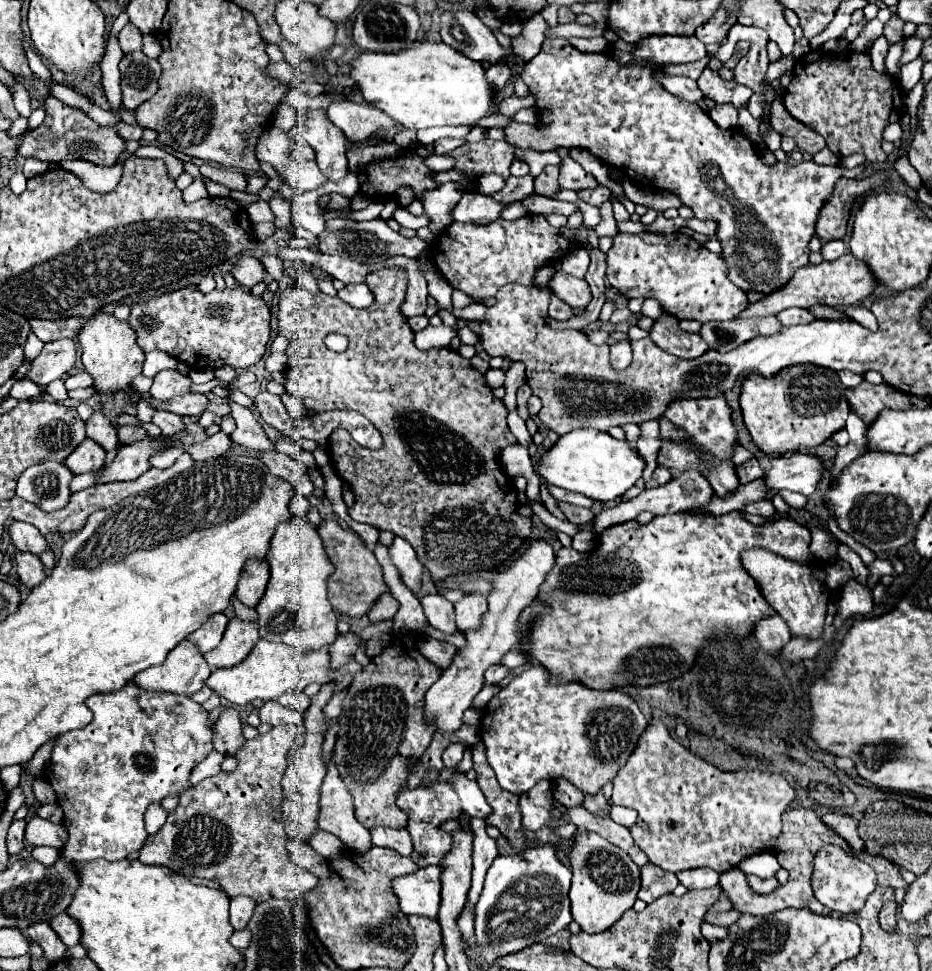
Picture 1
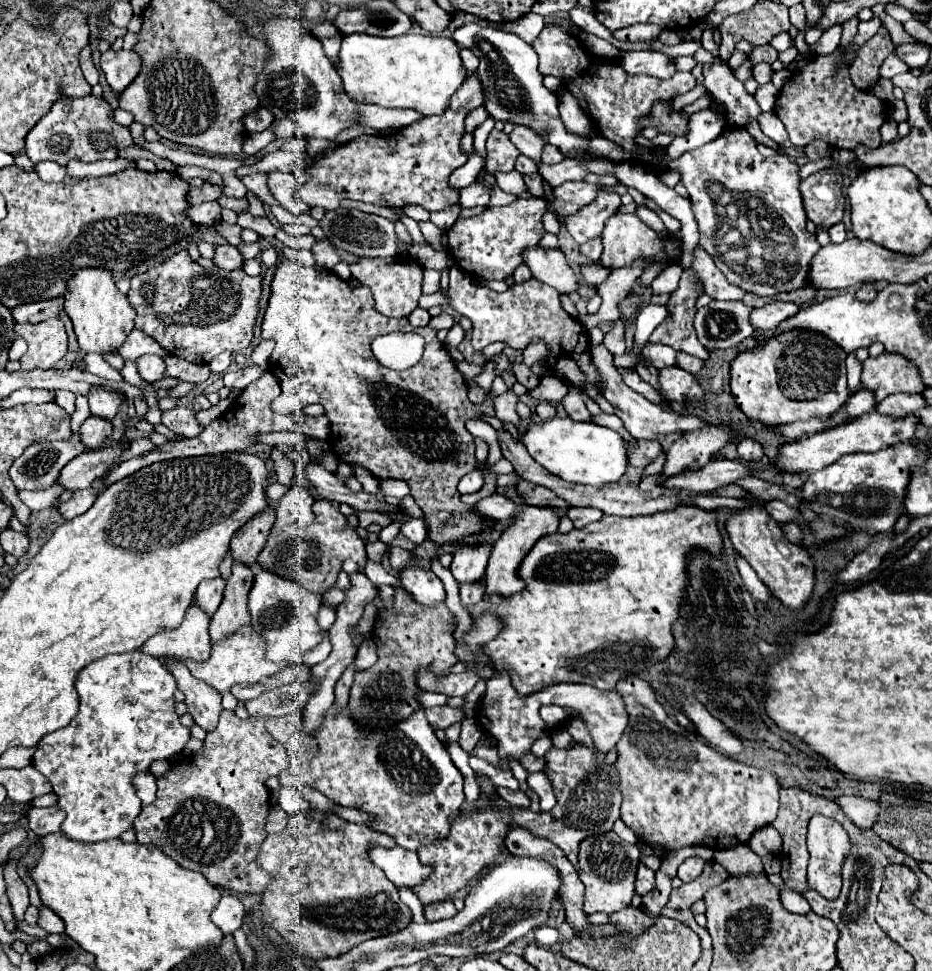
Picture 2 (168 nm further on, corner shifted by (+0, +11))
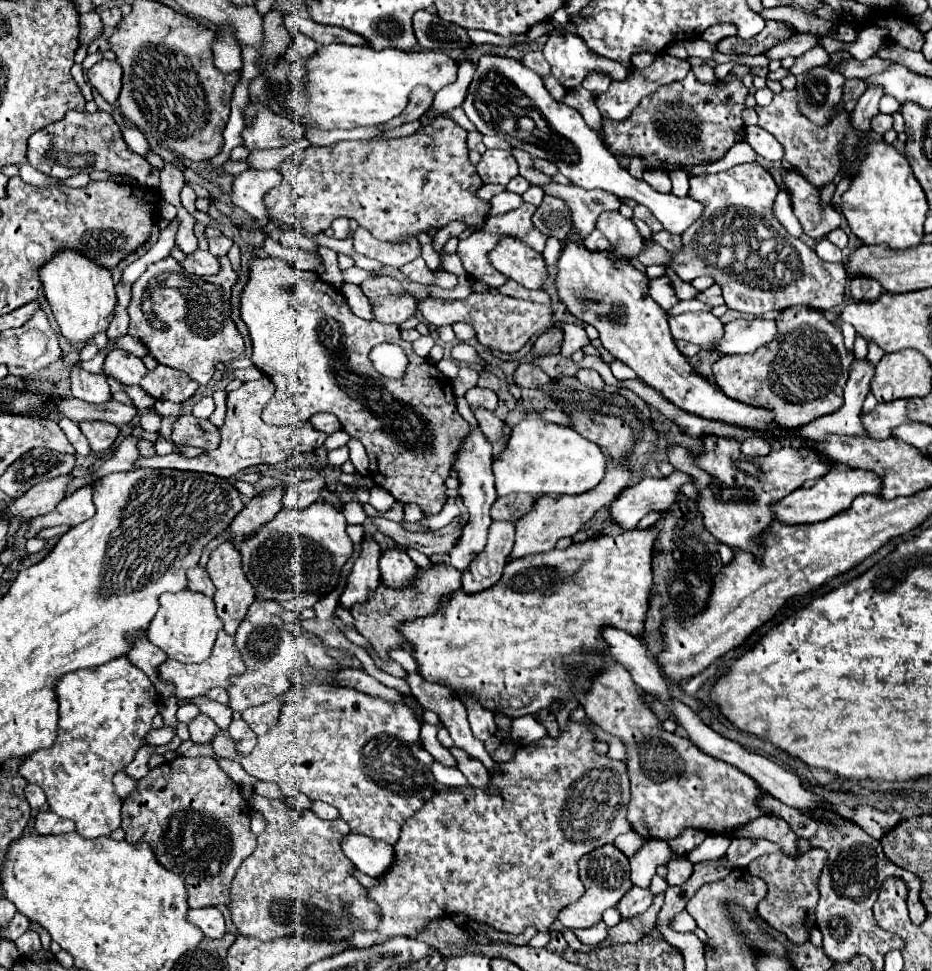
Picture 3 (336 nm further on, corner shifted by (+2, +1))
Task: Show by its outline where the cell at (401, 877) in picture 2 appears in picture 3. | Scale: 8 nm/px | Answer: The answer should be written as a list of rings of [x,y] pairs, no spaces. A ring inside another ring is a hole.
[[[349,833],[345,837],[343,853],[353,861],[359,871],[375,879],[385,875],[385,871],[395,863],[395,851],[391,845],[355,833]]]

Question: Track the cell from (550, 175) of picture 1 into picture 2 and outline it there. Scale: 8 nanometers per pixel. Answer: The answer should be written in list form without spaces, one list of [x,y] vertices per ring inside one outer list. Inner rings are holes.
[[[545,145],[543,147],[543,155],[541,155],[543,163],[561,163],[563,155],[553,147],[553,145]]]

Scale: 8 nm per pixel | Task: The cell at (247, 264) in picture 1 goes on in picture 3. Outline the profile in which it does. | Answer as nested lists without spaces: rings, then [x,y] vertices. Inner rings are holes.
[[[195,251],[193,255],[187,255],[187,259],[181,263],[185,271],[195,273],[199,277],[203,275],[217,275],[221,271],[221,263],[217,257],[213,257],[209,251]]]

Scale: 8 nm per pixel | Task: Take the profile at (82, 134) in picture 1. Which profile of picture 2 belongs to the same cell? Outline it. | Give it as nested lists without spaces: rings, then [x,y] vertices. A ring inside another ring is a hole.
[[[87,95],[87,97],[79,97],[79,99],[71,99],[71,101],[57,101],[51,111],[41,117],[37,121],[37,125],[29,131],[27,139],[25,139],[25,153],[27,157],[33,161],[33,163],[39,163],[39,161],[55,161],[59,165],[67,165],[71,159],[79,159],[79,161],[97,161],[97,159],[115,159],[119,155],[121,149],[125,147],[131,147],[133,145],[133,137],[129,133],[127,127],[115,123],[113,119],[113,109],[111,105],[103,99],[103,97],[93,97],[93,95]]]

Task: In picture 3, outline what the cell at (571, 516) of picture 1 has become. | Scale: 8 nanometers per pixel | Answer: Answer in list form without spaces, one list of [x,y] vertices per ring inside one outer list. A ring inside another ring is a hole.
[[[529,495],[499,497],[497,503],[493,503],[491,507],[491,519],[493,521],[517,521],[519,517],[531,511],[535,499],[537,497],[529,497]]]

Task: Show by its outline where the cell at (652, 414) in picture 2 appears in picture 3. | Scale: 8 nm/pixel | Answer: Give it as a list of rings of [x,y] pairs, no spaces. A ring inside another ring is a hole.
[[[579,369],[579,371],[577,371],[577,379],[579,379],[585,387],[589,387],[589,389],[593,389],[593,391],[603,391],[603,389],[605,389],[605,381],[601,379],[601,375],[599,375],[595,369]]]

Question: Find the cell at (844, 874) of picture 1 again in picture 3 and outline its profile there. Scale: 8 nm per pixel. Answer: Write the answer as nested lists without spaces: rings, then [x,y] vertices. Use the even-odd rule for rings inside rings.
[[[813,847],[797,859],[791,859],[783,853],[773,853],[773,855],[763,855],[761,859],[755,859],[747,867],[751,875],[761,877],[769,887],[769,893],[759,903],[757,911],[773,929],[777,929],[777,931],[783,929],[783,933],[793,943],[809,939],[809,933],[805,933],[805,913],[815,911],[815,905],[819,901],[819,877],[821,877],[821,871],[823,871],[827,859],[829,859],[829,853],[825,849]]]

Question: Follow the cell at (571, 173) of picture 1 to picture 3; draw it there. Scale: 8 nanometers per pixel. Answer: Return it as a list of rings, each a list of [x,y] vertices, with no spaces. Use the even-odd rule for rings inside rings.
[[[517,149],[517,151],[513,151],[513,157],[515,157],[517,163],[519,163],[519,175],[525,177],[529,183],[533,183],[533,185],[547,185],[547,183],[553,183],[551,177],[543,175],[541,171],[537,171],[537,169],[533,167],[533,159],[531,159],[529,153]]]

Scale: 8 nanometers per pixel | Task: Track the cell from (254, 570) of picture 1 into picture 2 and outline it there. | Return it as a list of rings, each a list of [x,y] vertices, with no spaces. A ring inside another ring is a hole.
[[[267,505],[269,509],[257,513],[247,521],[247,525],[239,527],[231,537],[231,555],[233,561],[245,561],[245,565],[253,565],[257,561],[263,543],[275,523],[275,505]]]

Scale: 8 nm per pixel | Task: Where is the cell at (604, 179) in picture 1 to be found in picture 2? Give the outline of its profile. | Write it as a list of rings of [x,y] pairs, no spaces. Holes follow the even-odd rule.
[[[561,89],[559,97],[561,97],[559,111],[561,111],[561,119],[567,127],[567,131],[575,133],[575,135],[581,135],[581,137],[591,137],[593,135],[591,119],[587,117],[587,113],[583,113],[577,99],[567,89]]]

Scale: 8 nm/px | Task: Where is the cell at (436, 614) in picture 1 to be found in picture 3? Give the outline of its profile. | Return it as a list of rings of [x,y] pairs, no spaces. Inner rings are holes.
[[[401,549],[385,551],[379,559],[381,567],[381,581],[387,583],[387,587],[409,587],[419,577],[417,563]]]

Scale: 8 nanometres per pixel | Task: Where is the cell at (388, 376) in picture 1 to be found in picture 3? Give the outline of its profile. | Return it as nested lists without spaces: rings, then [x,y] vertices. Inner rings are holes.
[[[255,257],[251,261],[251,273],[249,273],[249,283],[245,285],[243,289],[243,297],[241,297],[241,319],[247,323],[249,331],[251,331],[251,341],[253,341],[253,355],[251,355],[251,361],[253,365],[263,371],[269,379],[273,379],[275,383],[275,395],[273,399],[267,403],[267,407],[263,409],[263,421],[267,425],[293,425],[297,419],[299,421],[307,421],[311,415],[315,413],[331,413],[335,415],[341,425],[343,425],[343,431],[351,437],[351,439],[357,439],[363,443],[365,451],[367,451],[367,457],[369,457],[369,477],[373,479],[375,485],[383,487],[385,491],[389,491],[399,503],[415,503],[419,505],[425,515],[437,515],[443,505],[447,503],[447,487],[445,487],[445,479],[449,477],[449,469],[453,467],[453,459],[457,455],[457,447],[461,447],[461,443],[465,441],[465,435],[469,435],[469,423],[457,413],[457,407],[455,407],[455,393],[453,393],[453,387],[451,383],[447,381],[445,375],[441,375],[437,369],[435,369],[435,363],[431,363],[429,359],[425,357],[419,357],[415,355],[413,351],[413,345],[403,341],[401,335],[399,335],[399,327],[397,325],[379,325],[379,323],[373,323],[373,321],[365,321],[365,319],[359,319],[357,315],[351,313],[343,293],[339,289],[335,289],[333,285],[325,283],[323,279],[319,279],[317,273],[313,271],[299,271],[297,267],[293,267],[289,261],[283,261],[283,259],[259,259]],[[379,343],[395,343],[399,347],[405,349],[407,357],[409,357],[409,367],[407,367],[407,373],[403,379],[399,381],[393,381],[393,379],[387,379],[383,375],[379,375],[371,361],[369,361],[369,351],[379,345]]]

